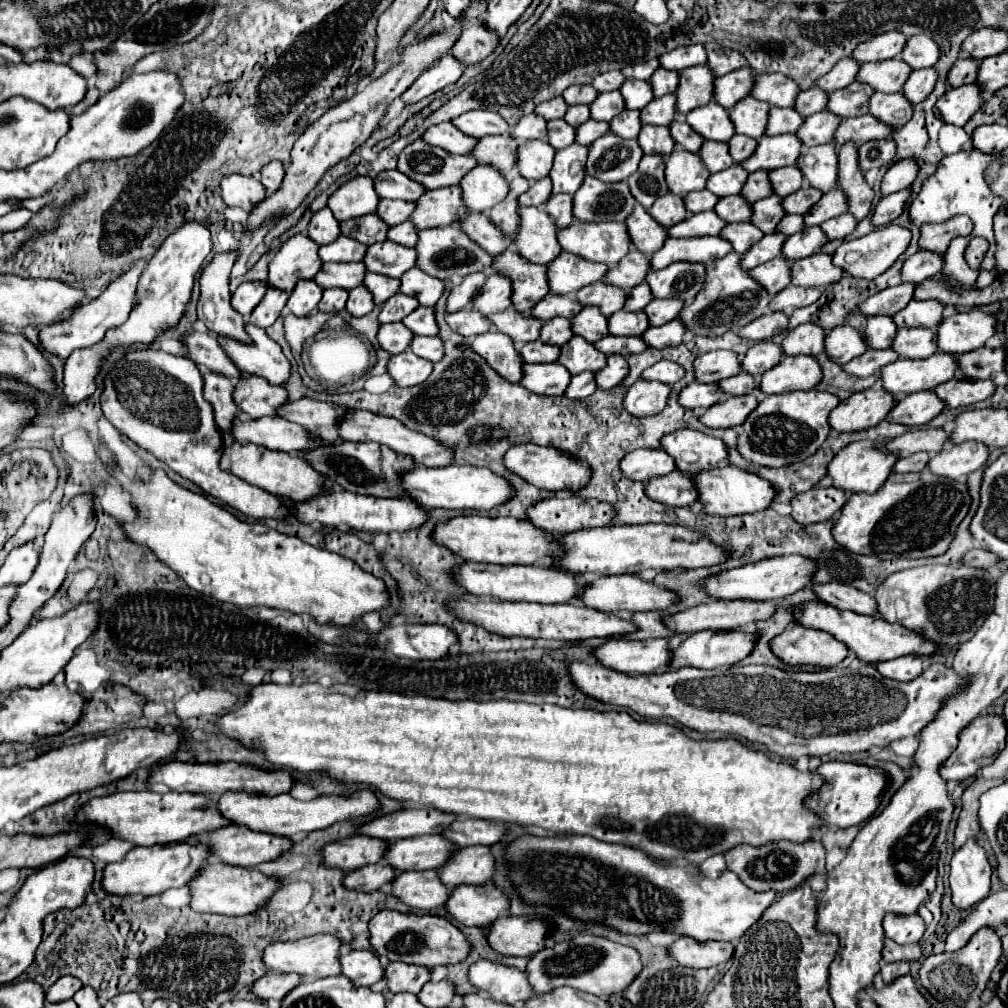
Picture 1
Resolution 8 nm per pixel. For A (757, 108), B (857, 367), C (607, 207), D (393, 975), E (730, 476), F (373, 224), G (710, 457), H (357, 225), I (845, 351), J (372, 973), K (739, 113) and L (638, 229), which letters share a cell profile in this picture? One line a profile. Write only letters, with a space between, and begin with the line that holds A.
A K
B
C
D
E
F H
G
I
J
L

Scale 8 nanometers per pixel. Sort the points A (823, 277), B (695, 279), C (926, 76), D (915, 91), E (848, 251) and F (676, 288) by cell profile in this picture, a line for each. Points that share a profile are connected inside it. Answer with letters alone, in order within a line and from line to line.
A
B F
C D
E

